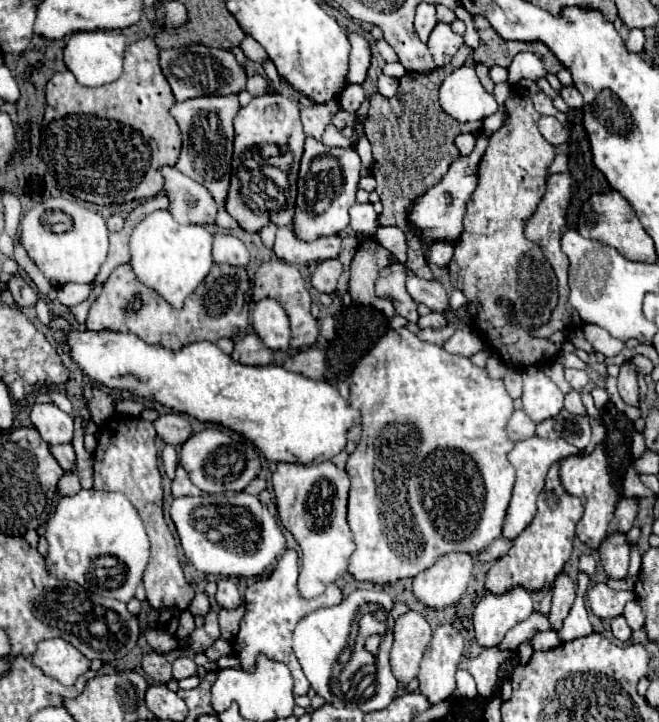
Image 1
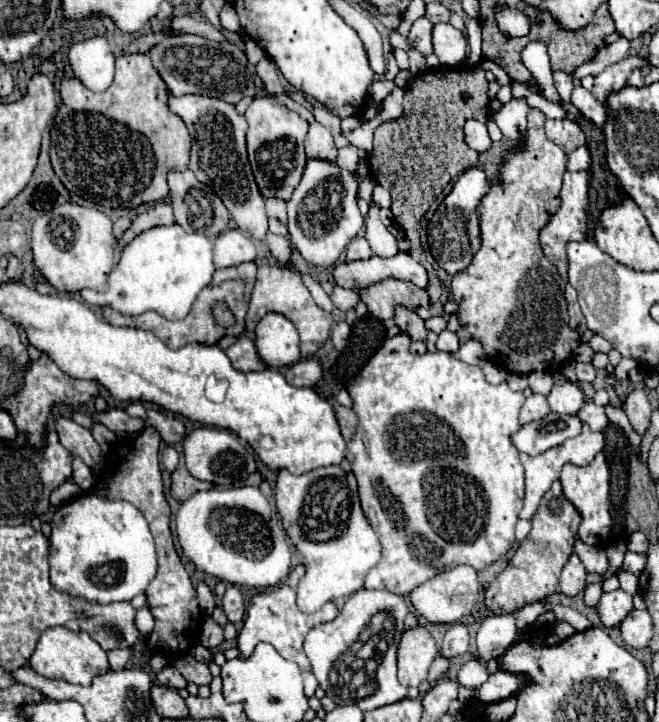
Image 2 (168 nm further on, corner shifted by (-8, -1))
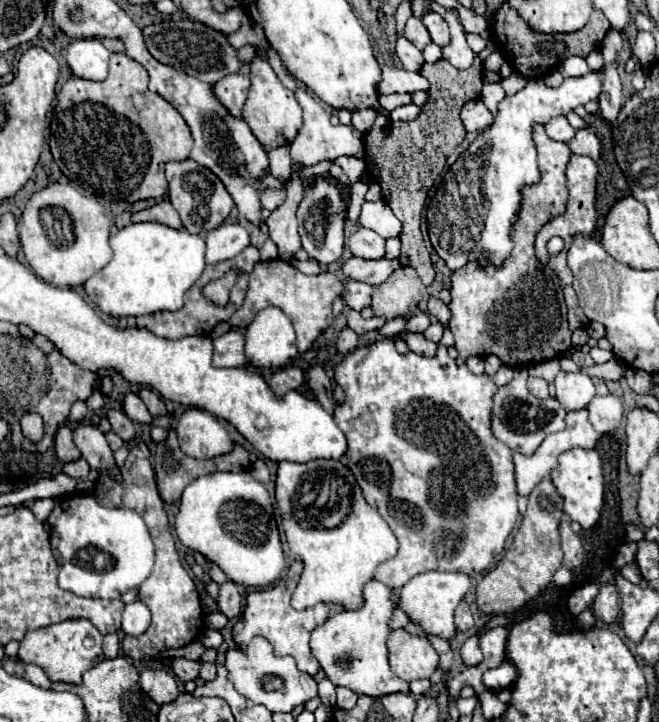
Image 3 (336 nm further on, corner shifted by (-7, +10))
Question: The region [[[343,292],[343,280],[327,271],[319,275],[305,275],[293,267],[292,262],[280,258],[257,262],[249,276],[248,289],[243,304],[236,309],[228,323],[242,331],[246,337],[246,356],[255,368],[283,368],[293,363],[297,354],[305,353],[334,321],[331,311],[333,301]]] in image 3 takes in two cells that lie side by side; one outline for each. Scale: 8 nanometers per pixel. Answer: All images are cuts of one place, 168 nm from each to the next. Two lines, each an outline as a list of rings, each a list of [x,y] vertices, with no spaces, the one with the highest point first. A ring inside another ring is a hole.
[[[280,258],[257,262],[249,276],[248,289],[243,304],[236,309],[228,323],[231,328],[246,332],[247,327],[259,311],[267,307],[277,307],[293,322],[297,350],[299,353],[305,353],[334,322],[331,306],[334,299],[342,292],[343,280],[333,273],[325,271],[315,276],[305,275],[293,267],[292,262],[282,261]]]
[[[277,307],[259,311],[244,334],[247,360],[255,368],[283,368],[299,354],[293,322]]]

